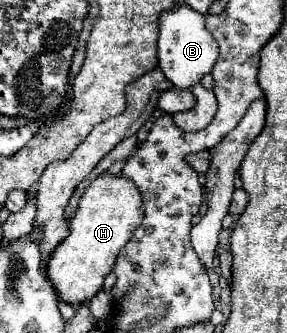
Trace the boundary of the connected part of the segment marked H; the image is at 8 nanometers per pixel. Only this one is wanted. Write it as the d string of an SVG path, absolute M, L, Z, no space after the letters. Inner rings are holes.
M100 174L98 178L94 178L82 200L80 206L76 210L76 216L70 220L70 234L68 238L52 252L50 260L48 260L48 278L52 282L52 286L58 290L60 300L68 302L68 304L84 304L90 298L94 298L102 286L104 286L104 278L106 274L114 268L116 256L122 250L124 242L128 242L134 234L134 230L138 228L138 224L144 218L144 204L140 198L140 192L136 190L136 184L124 176L118 174Z

